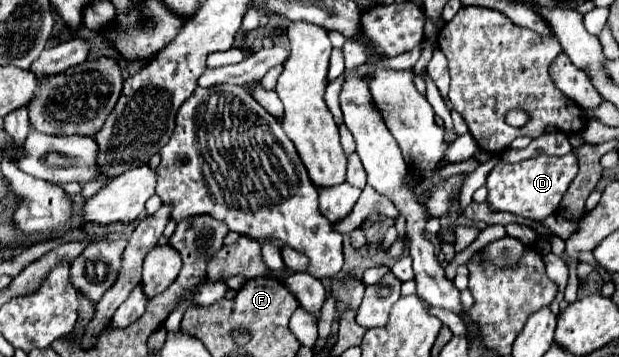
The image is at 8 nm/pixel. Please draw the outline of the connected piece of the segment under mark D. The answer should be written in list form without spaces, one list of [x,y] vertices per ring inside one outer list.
[[[573,153],[563,157],[547,157],[539,155],[519,163],[505,163],[503,159],[487,175],[487,205],[493,211],[509,211],[527,219],[545,219],[557,213],[559,201],[567,191],[569,183],[577,175],[577,157]]]

